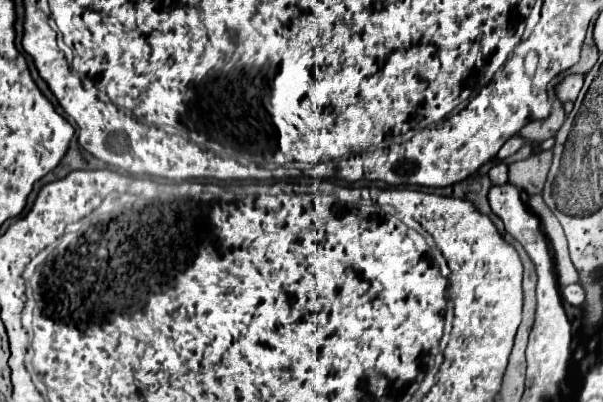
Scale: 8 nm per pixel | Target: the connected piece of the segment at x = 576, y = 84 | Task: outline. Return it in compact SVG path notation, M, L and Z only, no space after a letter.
M570 75L566 77L558 87L556 87L556 95L562 103L566 101L576 101L580 89L582 89L582 83L584 83L584 77L582 75Z

